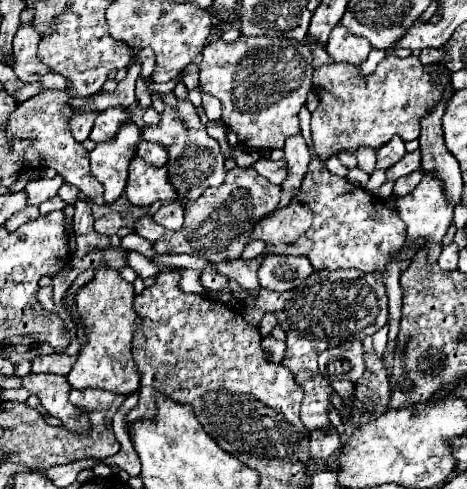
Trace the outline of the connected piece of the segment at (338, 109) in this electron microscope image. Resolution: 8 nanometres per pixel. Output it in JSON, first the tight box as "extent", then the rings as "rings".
{"extent":[312,54,440,164],"rings":[[[388,54],[370,76],[360,76],[360,70],[350,64],[338,64],[330,62],[314,70],[314,92],[320,98],[320,104],[316,112],[312,112],[312,152],[326,164],[330,154],[336,154],[338,150],[354,152],[358,146],[370,146],[380,148],[386,144],[394,134],[398,134],[402,140],[414,140],[420,136],[420,120],[430,108],[434,108],[434,100],[438,100],[440,90],[430,84],[430,74],[424,70],[422,62],[416,56],[398,58]]]}

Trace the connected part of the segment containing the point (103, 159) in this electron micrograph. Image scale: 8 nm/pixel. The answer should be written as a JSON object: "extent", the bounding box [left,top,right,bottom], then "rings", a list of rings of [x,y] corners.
{"extent":[90,120,140,204],"rings":[[[128,120],[122,124],[114,140],[96,144],[90,152],[90,170],[104,184],[104,198],[108,204],[116,202],[128,182],[128,164],[140,140],[140,128]]]}

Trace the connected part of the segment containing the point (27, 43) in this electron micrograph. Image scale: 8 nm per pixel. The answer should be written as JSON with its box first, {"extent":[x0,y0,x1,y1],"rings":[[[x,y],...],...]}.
{"extent":[12,24,50,82],"rings":[[[20,24],[14,36],[12,70],[22,82],[36,82],[44,74],[50,74],[50,68],[46,68],[46,64],[38,60],[38,44],[40,44],[40,36],[32,30],[32,26]]]}

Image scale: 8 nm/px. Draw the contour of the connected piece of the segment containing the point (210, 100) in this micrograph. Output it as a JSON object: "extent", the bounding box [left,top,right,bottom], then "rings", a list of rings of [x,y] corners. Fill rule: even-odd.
{"extent":[200,88,220,120],"rings":[[[201,88],[200,92],[202,94],[202,106],[204,106],[204,110],[206,110],[206,116],[208,116],[210,120],[220,118],[220,102],[218,102],[214,96],[210,96],[208,92],[203,92]]]}

